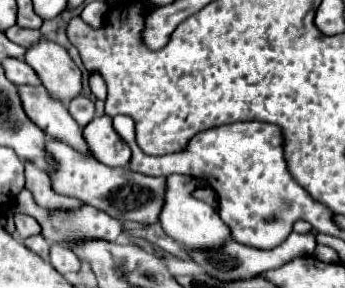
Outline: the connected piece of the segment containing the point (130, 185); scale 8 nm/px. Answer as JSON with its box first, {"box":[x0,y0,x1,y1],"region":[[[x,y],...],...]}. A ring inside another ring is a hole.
{"box":[46,140,164,224],"region":[[[48,140],[46,152],[54,160],[54,166],[48,170],[48,174],[56,194],[76,198],[82,204],[94,206],[96,210],[102,210],[122,222],[134,220],[140,224],[152,224],[158,220],[160,206],[164,204],[164,178],[138,174],[128,168],[108,168],[60,140]]]}

